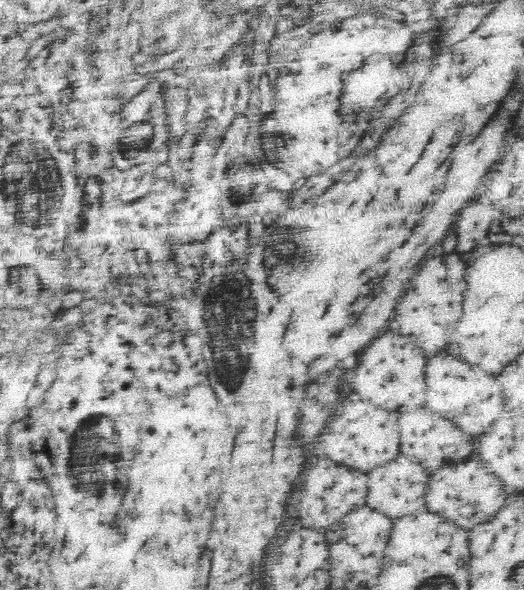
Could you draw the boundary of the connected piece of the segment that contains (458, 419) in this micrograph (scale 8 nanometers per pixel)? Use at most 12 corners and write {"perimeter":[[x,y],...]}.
{"perimeter":[[427,356],[423,408],[474,439],[507,414],[493,376]]}

